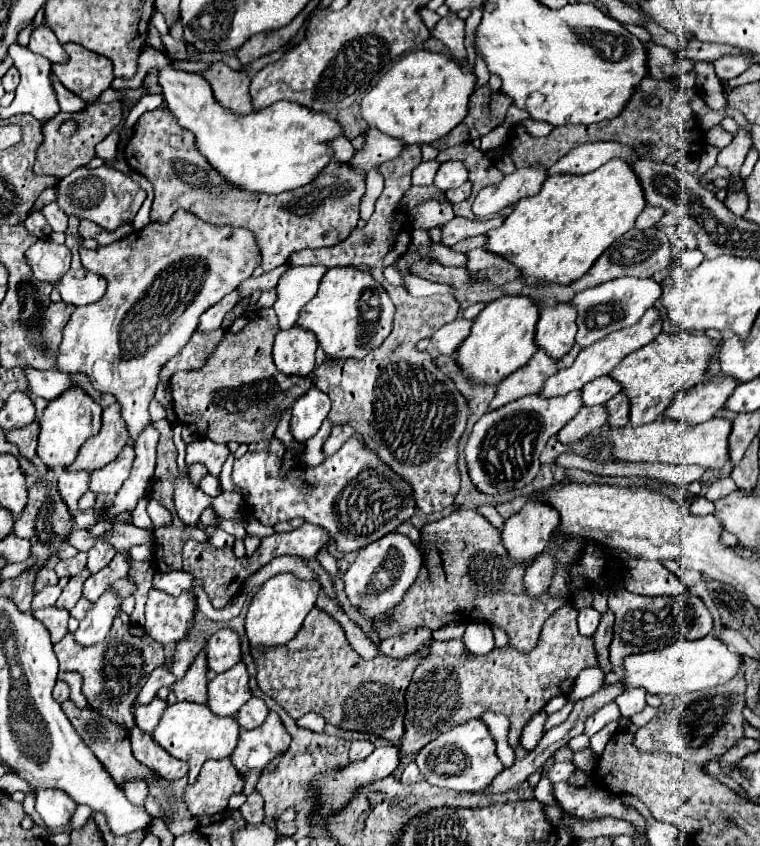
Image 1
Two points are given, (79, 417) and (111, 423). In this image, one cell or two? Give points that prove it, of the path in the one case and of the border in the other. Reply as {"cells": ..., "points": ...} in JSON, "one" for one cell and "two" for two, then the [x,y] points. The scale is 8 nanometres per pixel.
{"cells":"two","points":[[65,468],[76,459],[80,452],[80,447],[88,439],[91,439],[100,432],[103,410]]}

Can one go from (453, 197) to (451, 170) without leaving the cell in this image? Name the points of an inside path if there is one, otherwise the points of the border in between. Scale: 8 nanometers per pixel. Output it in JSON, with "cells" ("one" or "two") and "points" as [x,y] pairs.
{"cells":"two","points":[[446,192],[450,189],[460,187],[462,183],[465,183],[468,180]]}

